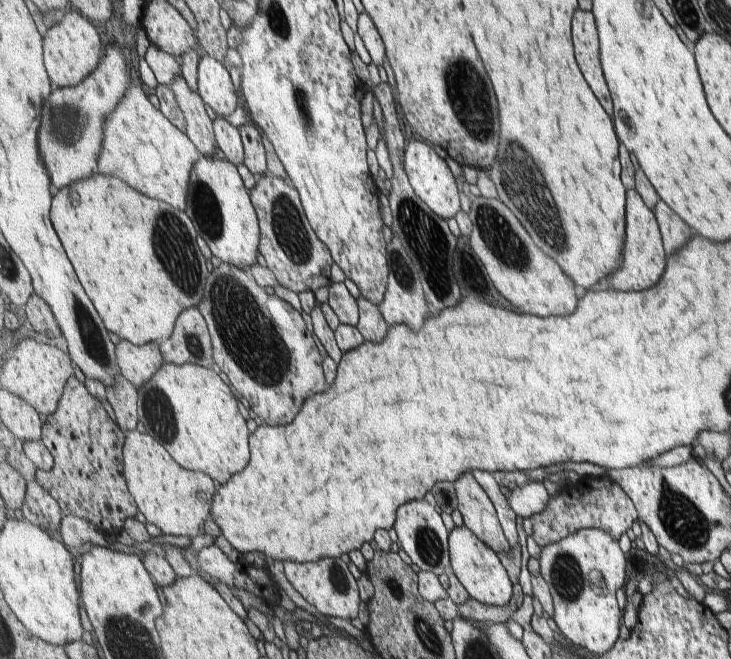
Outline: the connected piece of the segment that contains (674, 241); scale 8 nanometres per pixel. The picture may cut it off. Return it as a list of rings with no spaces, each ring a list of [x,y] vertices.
[[[663,198],[657,203],[654,213],[657,215],[664,238],[664,247],[669,256],[675,254],[679,249],[685,248],[688,242],[695,236],[695,230],[681,218],[677,211],[669,206]]]

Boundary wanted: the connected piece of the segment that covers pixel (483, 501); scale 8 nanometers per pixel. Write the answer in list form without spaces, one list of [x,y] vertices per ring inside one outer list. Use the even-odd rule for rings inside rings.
[[[473,472],[463,474],[454,482],[458,492],[458,510],[463,516],[465,526],[469,527],[483,542],[486,542],[498,555],[509,552],[509,542],[505,538],[503,526],[497,518],[497,510],[483,490],[483,486],[475,480]]]

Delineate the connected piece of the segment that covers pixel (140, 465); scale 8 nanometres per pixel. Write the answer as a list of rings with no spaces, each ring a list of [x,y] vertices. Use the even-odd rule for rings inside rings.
[[[137,430],[126,433],[124,470],[131,494],[147,521],[166,534],[185,535],[192,540],[203,534],[203,524],[212,514],[217,494],[212,476],[181,466],[161,442]]]

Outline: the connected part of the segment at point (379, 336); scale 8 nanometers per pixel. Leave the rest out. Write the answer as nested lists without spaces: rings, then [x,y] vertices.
[[[360,296],[358,303],[360,306],[359,330],[367,341],[382,343],[387,338],[390,329],[382,310],[363,296]]]

